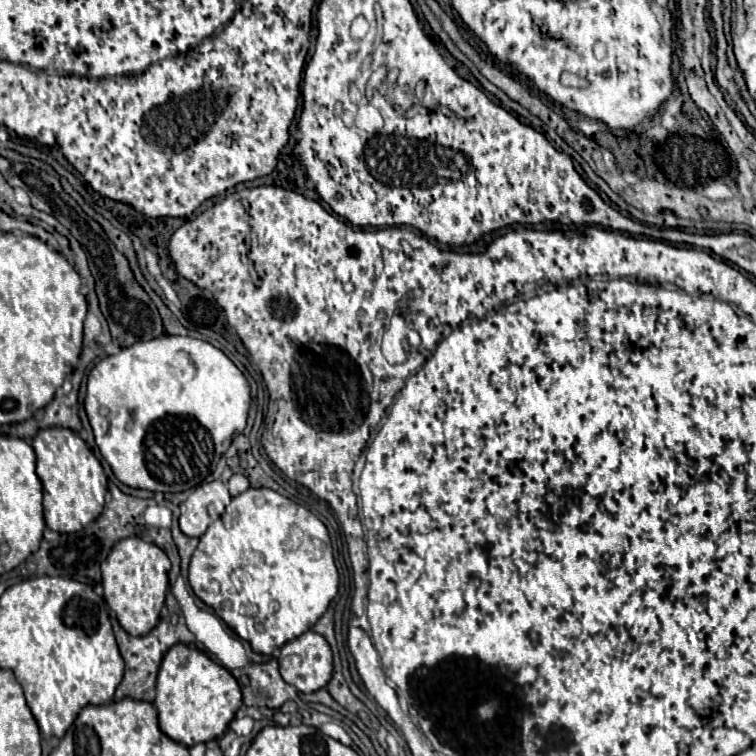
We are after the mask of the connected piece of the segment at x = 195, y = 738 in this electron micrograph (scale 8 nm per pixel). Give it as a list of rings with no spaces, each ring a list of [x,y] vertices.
[[[175,644],[169,648],[159,668],[157,696],[153,704],[159,712],[159,728],[175,742],[191,748],[225,734],[241,706],[241,688],[231,672],[213,662],[205,652],[185,644]]]

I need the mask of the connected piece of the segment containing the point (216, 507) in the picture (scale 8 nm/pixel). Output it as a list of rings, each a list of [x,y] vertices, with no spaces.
[[[221,480],[199,486],[179,508],[179,526],[185,536],[203,536],[205,530],[223,514],[231,495]]]

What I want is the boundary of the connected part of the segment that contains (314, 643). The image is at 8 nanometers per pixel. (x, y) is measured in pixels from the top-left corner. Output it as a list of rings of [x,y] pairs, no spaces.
[[[309,630],[281,648],[279,672],[299,692],[317,692],[329,684],[333,674],[331,646],[321,634]]]

